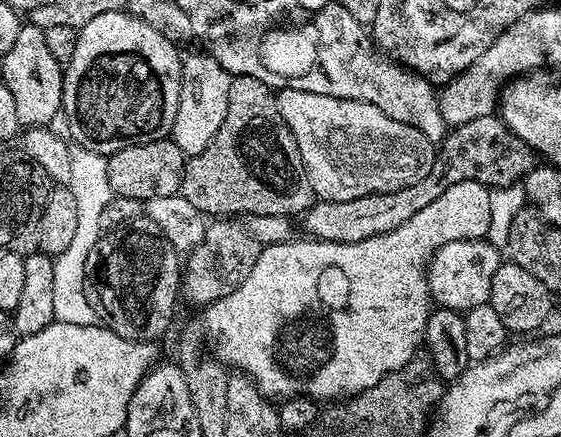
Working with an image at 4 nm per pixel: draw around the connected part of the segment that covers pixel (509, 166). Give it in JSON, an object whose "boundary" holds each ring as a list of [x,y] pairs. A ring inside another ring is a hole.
{"boundary":[[[495,114],[486,117],[474,117],[474,121],[466,121],[462,125],[452,127],[448,134],[440,140],[436,147],[434,165],[430,165],[430,173],[422,177],[422,181],[414,181],[414,185],[406,185],[406,189],[372,189],[369,195],[356,195],[353,199],[344,199],[341,203],[337,201],[317,201],[304,212],[302,222],[309,236],[319,239],[322,243],[357,243],[366,241],[375,235],[385,235],[398,225],[406,225],[414,213],[422,213],[430,201],[438,201],[446,189],[452,185],[458,185],[462,181],[478,181],[483,187],[489,189],[494,187],[505,187],[511,183],[519,183],[525,175],[532,172],[532,168],[537,166],[538,156],[532,148],[524,142],[513,131],[501,121]]]}

